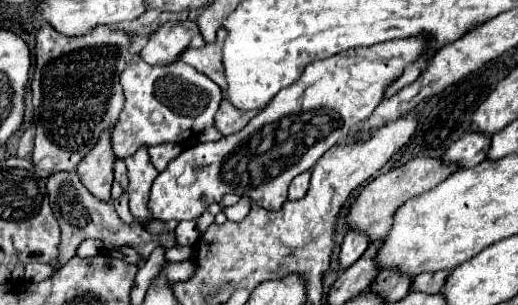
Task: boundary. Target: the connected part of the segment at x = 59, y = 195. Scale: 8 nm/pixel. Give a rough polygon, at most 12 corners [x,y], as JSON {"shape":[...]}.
{"shape":[[77,171],[47,177],[61,227],[59,265],[83,239],[129,245],[143,257],[176,246],[173,232],[125,225]]}

